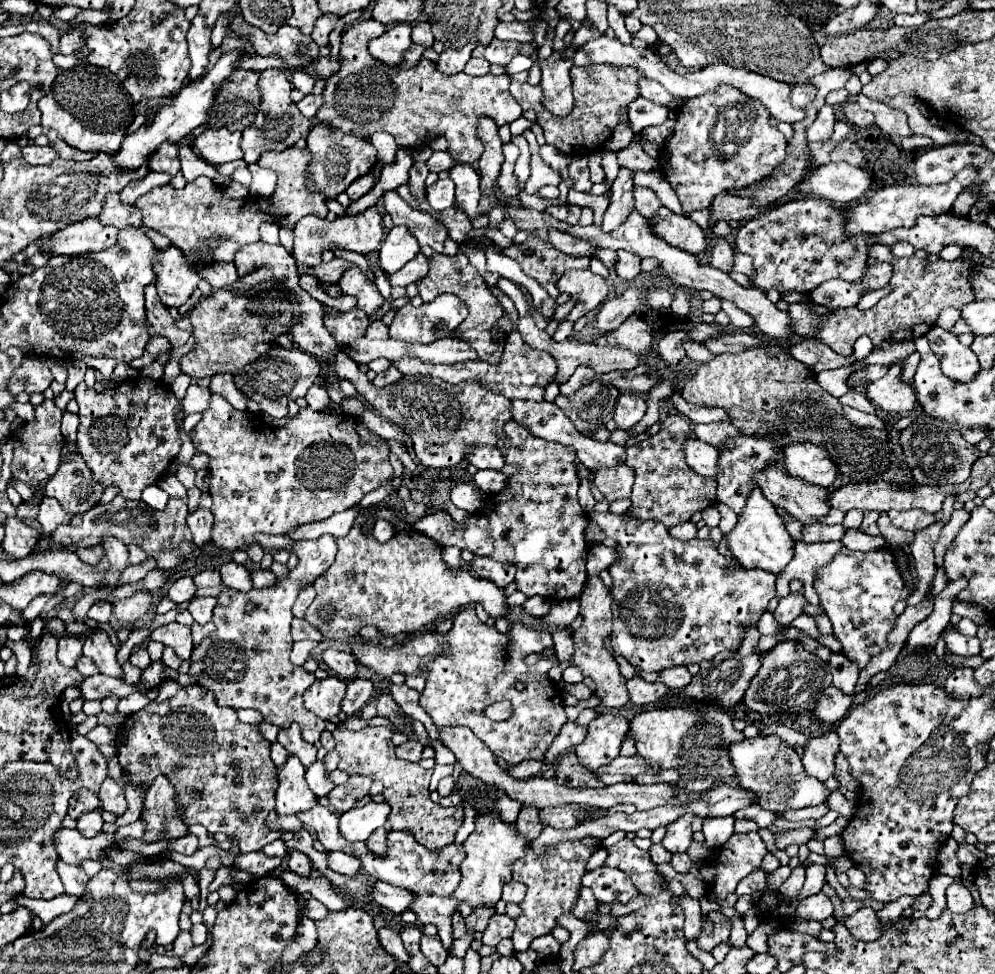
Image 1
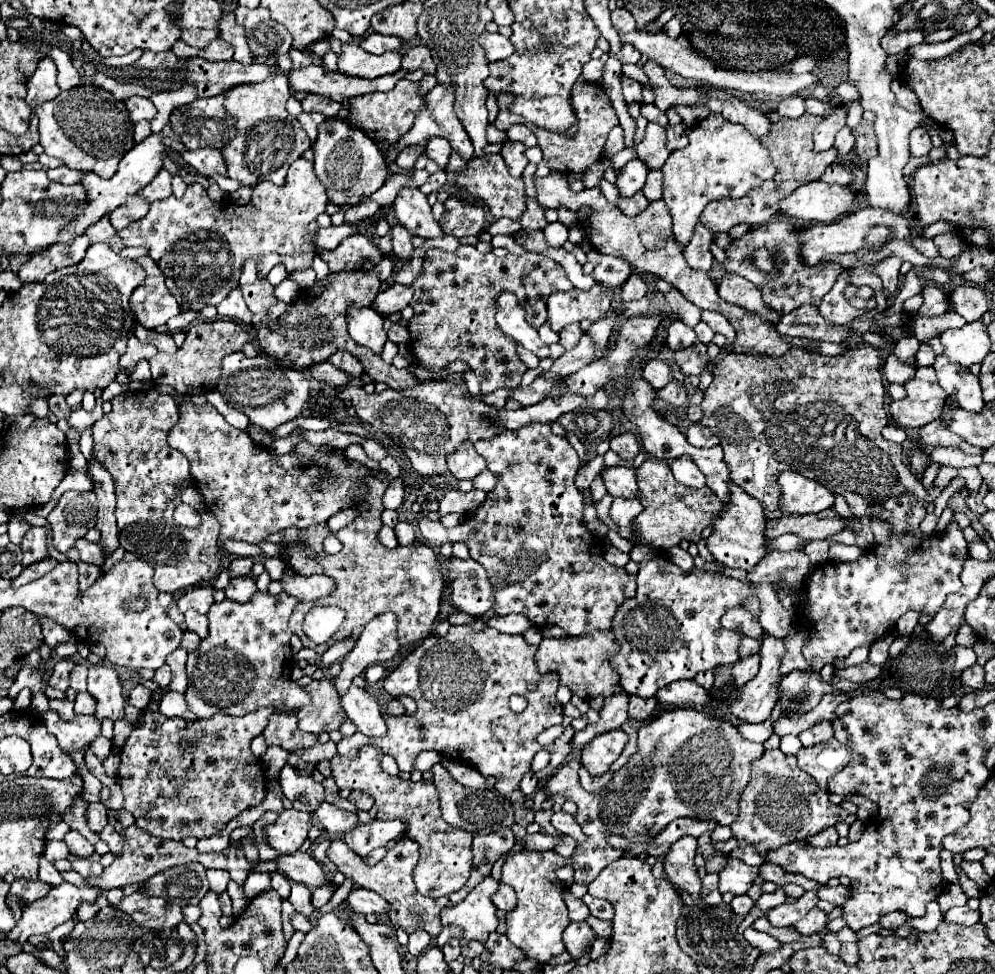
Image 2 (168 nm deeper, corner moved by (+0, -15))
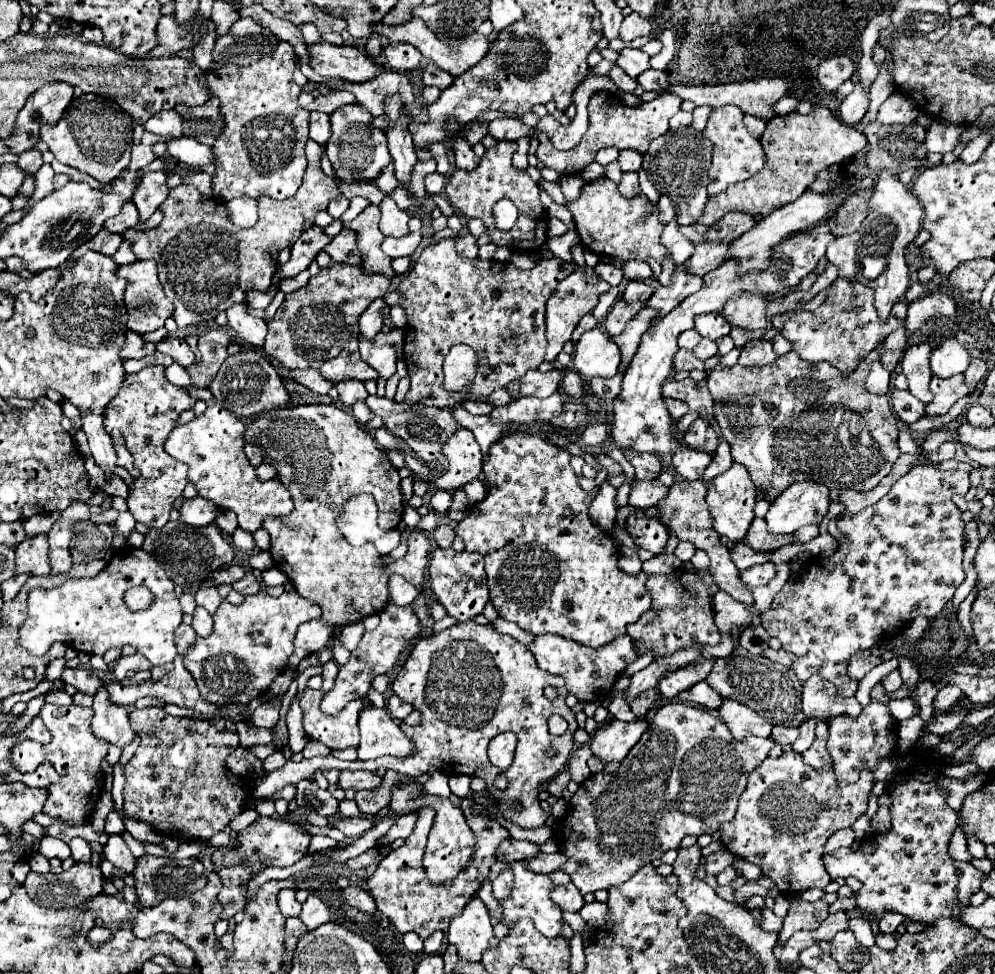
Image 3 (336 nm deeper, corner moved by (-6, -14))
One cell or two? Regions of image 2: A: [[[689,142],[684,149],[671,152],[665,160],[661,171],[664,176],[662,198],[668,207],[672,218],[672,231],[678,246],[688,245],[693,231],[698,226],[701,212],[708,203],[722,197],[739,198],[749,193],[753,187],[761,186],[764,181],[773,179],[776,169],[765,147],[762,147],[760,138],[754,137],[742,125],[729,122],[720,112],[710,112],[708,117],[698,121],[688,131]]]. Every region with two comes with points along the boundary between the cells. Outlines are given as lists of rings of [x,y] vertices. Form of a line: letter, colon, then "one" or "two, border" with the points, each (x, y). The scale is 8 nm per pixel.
A: one

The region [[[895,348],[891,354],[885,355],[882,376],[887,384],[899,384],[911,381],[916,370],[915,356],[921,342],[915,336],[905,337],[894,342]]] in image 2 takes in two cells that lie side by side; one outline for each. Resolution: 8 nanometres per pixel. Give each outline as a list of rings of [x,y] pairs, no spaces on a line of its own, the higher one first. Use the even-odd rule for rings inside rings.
[[[910,336],[896,341],[894,344],[895,348],[893,349],[892,355],[898,357],[906,366],[916,367],[915,356],[919,351],[921,342],[918,341],[915,336]]]
[[[885,355],[884,365],[882,367],[882,376],[887,384],[899,384],[905,386],[905,383],[911,381],[914,377],[916,367],[906,366],[895,355]]]

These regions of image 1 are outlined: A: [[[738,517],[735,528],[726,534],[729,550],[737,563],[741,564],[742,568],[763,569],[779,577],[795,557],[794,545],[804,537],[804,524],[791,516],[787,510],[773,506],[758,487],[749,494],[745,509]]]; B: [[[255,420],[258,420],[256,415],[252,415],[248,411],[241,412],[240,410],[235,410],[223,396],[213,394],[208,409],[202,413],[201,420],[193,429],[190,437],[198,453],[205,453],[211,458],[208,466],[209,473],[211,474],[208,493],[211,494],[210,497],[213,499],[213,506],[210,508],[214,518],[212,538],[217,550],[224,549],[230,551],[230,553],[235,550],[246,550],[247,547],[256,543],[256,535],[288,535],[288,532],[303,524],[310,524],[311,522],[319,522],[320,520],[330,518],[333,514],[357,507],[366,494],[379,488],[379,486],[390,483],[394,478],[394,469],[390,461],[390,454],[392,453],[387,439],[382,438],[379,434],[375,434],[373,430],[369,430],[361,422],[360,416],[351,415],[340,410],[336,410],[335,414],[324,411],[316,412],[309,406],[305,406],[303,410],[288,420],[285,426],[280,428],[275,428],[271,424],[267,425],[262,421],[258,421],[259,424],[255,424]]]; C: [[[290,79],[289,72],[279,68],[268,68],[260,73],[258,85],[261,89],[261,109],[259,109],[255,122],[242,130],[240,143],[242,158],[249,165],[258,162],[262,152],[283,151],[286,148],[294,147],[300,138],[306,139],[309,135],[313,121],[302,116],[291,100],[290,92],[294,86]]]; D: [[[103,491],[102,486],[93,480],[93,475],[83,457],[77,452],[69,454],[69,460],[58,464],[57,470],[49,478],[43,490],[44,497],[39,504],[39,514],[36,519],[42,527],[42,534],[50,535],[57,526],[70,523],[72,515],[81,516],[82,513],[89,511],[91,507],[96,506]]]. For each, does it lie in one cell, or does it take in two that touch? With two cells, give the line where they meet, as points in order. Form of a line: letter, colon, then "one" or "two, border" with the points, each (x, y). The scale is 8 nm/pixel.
A: two, border (775, 507), (774, 510), (781, 517), (785, 529), (795, 541)
B: one
C: one
D: two, border (44, 495), (55, 498), (71, 515)

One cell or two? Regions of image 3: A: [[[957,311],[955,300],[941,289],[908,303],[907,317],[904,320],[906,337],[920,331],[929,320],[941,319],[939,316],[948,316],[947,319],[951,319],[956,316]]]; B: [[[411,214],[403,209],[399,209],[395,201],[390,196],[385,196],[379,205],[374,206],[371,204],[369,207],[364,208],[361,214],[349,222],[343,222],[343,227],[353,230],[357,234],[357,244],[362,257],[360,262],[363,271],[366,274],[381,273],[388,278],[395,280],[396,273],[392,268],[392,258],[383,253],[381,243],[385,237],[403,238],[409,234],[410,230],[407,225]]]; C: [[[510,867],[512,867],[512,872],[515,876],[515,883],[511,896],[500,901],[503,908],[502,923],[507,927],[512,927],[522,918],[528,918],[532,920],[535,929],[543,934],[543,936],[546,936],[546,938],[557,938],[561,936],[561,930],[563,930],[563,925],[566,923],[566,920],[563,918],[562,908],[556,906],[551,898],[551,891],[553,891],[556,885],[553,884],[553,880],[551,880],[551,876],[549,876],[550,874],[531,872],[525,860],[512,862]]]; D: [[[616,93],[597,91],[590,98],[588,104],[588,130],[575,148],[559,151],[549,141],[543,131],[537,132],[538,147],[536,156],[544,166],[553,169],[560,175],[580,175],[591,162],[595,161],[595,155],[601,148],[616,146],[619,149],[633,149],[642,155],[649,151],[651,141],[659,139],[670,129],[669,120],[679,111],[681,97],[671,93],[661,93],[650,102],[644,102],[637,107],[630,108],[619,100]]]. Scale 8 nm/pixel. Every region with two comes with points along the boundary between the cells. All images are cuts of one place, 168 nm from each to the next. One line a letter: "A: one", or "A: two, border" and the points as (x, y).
A: one
B: two, border (378, 205), (378, 226), (386, 236)
C: one
D: one

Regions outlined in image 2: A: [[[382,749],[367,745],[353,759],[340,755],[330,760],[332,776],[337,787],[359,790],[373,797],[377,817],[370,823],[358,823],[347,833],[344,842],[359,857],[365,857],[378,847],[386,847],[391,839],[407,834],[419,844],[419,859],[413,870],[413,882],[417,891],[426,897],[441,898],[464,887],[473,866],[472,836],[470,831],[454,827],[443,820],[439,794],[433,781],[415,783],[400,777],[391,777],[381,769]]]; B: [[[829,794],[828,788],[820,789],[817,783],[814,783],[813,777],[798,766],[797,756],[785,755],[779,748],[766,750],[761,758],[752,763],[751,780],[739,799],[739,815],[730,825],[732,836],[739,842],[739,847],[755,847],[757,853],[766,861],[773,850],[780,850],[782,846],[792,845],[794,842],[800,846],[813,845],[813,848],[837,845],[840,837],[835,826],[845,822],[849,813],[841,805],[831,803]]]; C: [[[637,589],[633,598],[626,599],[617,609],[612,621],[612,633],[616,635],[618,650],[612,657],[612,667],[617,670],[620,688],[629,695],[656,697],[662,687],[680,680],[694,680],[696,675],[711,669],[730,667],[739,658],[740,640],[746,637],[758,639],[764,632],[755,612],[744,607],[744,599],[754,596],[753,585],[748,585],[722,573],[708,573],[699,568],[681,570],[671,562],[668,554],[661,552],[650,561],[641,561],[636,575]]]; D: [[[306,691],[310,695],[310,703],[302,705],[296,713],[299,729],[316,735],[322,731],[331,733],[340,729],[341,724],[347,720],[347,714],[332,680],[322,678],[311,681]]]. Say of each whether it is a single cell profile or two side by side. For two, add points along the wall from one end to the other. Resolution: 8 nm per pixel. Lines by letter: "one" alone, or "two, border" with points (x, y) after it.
A: two, border (376, 819), (400, 818), (407, 825), (406, 833)
B: two, border (834, 826), (829, 826), (820, 833), (810, 836), (807, 839), (808, 843)
C: two, border (743, 606), (727, 607), (721, 613), (719, 621), (724, 628), (735, 630), (744, 635)
D: one

